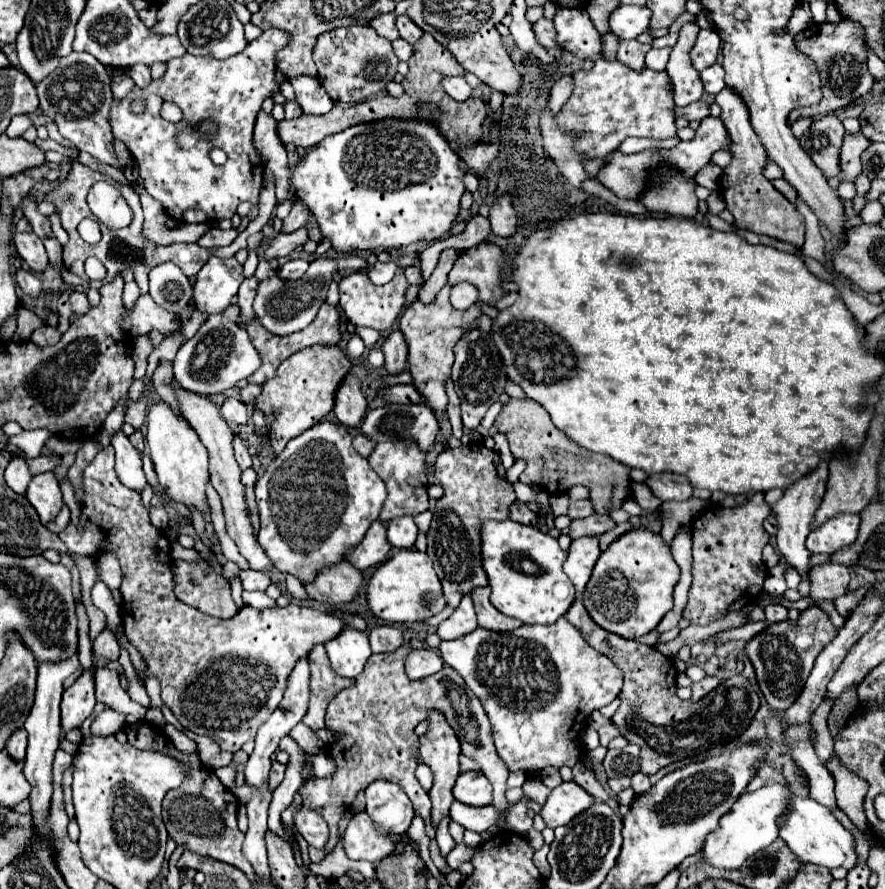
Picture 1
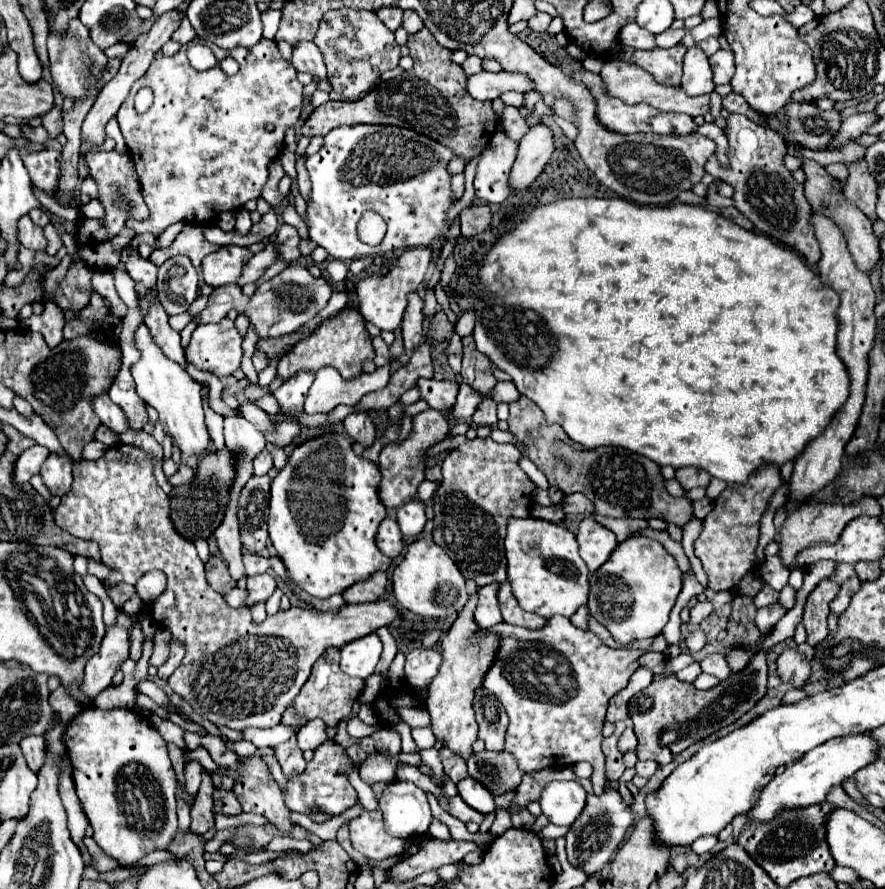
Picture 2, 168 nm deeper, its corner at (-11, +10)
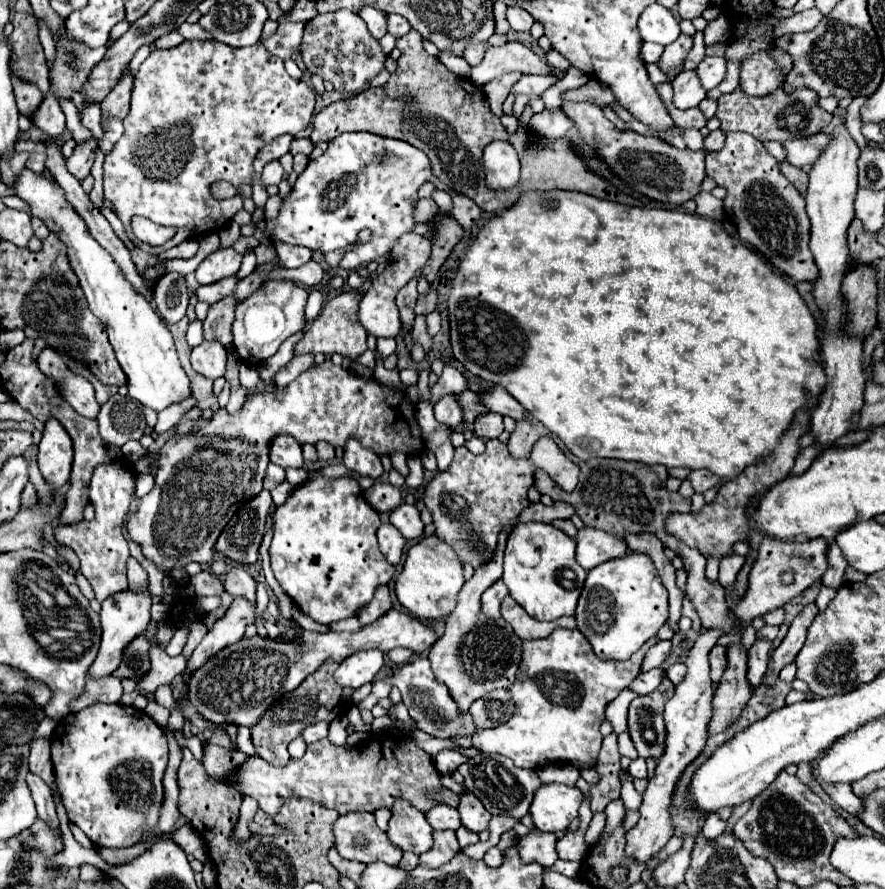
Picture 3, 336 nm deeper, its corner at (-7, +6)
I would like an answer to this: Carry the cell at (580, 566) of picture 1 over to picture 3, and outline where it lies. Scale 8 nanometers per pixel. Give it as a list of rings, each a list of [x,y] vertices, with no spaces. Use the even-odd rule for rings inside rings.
[[[580,528],[576,536],[576,562],[584,570],[592,570],[594,566],[608,562],[612,558],[620,558],[628,552],[628,546],[622,538],[616,538],[604,530],[596,528]]]

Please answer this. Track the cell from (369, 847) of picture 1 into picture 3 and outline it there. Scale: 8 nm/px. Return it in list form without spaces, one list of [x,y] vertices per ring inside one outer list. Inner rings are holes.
[[[348,812],[348,814],[340,816],[334,826],[334,836],[336,836],[336,848],[338,848],[340,856],[348,858],[348,860],[358,860],[364,864],[380,860],[390,866],[396,866],[402,858],[402,850],[392,846],[392,842],[388,842],[386,832],[382,832],[376,826],[374,814],[370,814],[370,812]]]

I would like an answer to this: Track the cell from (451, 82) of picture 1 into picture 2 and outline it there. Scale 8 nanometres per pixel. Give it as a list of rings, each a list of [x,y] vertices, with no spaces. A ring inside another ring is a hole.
[[[502,70],[498,74],[478,72],[468,78],[468,92],[476,100],[490,100],[492,102],[492,100],[500,98],[502,92],[508,92],[508,90],[530,92],[532,88],[534,88],[532,80],[520,72],[506,72],[506,70]]]

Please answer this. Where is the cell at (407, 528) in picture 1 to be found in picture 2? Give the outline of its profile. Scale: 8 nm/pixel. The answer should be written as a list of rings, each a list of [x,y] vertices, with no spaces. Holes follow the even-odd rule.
[[[412,500],[398,508],[398,526],[404,536],[408,538],[418,536],[424,530],[424,524],[426,524],[426,514],[422,502]]]

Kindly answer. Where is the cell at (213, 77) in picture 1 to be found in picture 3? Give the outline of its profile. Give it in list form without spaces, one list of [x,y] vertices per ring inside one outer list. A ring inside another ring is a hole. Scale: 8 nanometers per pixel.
[[[192,40],[192,42],[182,42],[180,46],[176,48],[170,48],[170,50],[156,50],[152,52],[140,66],[140,70],[136,72],[134,76],[134,86],[132,86],[132,102],[130,102],[130,114],[124,118],[124,134],[122,138],[116,142],[112,154],[106,156],[104,160],[104,198],[112,202],[114,206],[114,214],[122,220],[124,224],[124,230],[128,234],[128,238],[142,250],[146,252],[152,252],[152,254],[158,254],[158,252],[164,252],[176,244],[180,244],[184,238],[198,238],[202,234],[208,234],[208,232],[214,232],[214,230],[220,230],[226,222],[232,220],[232,216],[242,210],[242,196],[236,194],[234,198],[230,200],[214,200],[210,196],[210,184],[216,182],[216,180],[228,180],[234,184],[234,188],[240,188],[242,184],[252,184],[254,180],[254,160],[258,156],[258,152],[262,150],[264,144],[272,142],[274,138],[282,136],[284,132],[286,134],[292,134],[292,136],[298,136],[308,124],[310,124],[310,118],[312,118],[312,112],[314,112],[314,90],[308,88],[302,80],[292,80],[284,68],[284,60],[276,58],[274,54],[270,54],[262,42],[254,44],[254,46],[248,46],[248,48],[232,48],[232,46],[224,46],[220,42],[214,42],[214,40]],[[132,216],[144,216],[156,224],[162,224],[162,226],[172,226],[176,230],[174,238],[162,246],[150,246],[146,242],[140,242],[132,230],[130,230],[130,218]]]

